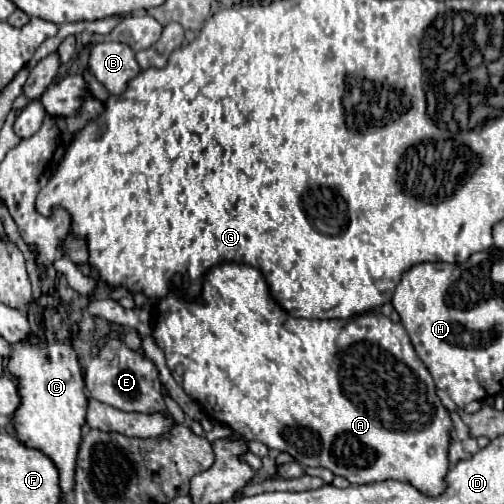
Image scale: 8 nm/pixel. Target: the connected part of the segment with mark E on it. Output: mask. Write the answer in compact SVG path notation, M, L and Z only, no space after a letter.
M108 339L104 347L98 351L96 357L92 357L88 369L86 369L86 387L90 391L90 397L112 405L122 411L136 411L136 413L162 413L170 417L166 403L164 403L164 387L160 383L160 375L156 365L138 351L132 351L122 343L120 339Z

